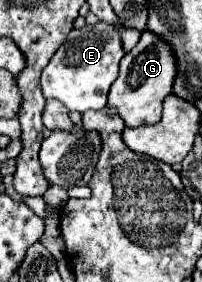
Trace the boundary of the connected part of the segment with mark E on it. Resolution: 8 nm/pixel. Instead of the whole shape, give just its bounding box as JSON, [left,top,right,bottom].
[42,22,126,110]

